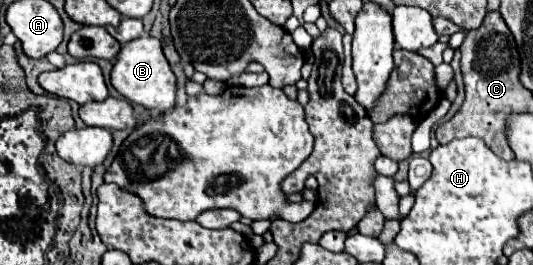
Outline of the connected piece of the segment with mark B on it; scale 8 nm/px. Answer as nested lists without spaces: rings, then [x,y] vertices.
[[[141,36],[139,40],[121,46],[121,52],[111,70],[111,84],[129,102],[141,104],[145,108],[157,108],[161,114],[175,106],[177,80],[167,58],[163,56],[161,42],[153,36]]]

